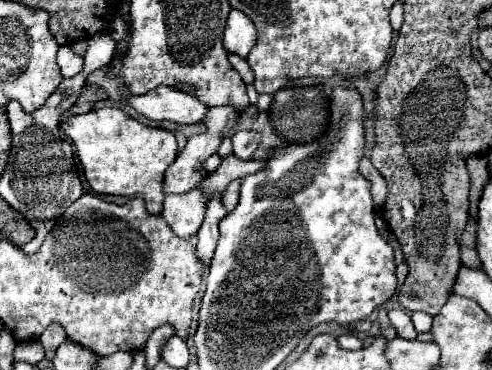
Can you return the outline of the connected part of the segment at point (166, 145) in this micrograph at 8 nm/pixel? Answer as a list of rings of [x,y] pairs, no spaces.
[[[112,107],[112,109],[92,109],[82,115],[72,115],[62,123],[62,131],[72,139],[78,151],[78,159],[84,169],[84,177],[88,185],[100,193],[100,195],[142,195],[146,201],[146,209],[152,215],[160,215],[162,211],[162,201],[164,201],[164,191],[162,191],[162,179],[166,167],[174,163],[176,159],[176,137],[172,131],[160,129],[160,127],[148,127],[126,115],[122,109]]]

